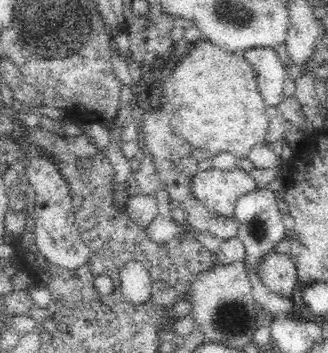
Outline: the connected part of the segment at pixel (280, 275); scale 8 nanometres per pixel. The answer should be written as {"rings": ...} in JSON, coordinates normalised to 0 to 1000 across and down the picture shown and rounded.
{"rings":[[[823,708],[784,745],[784,776],[811,813],[878,847],[909,819],[902,748],[878,717]]]}

